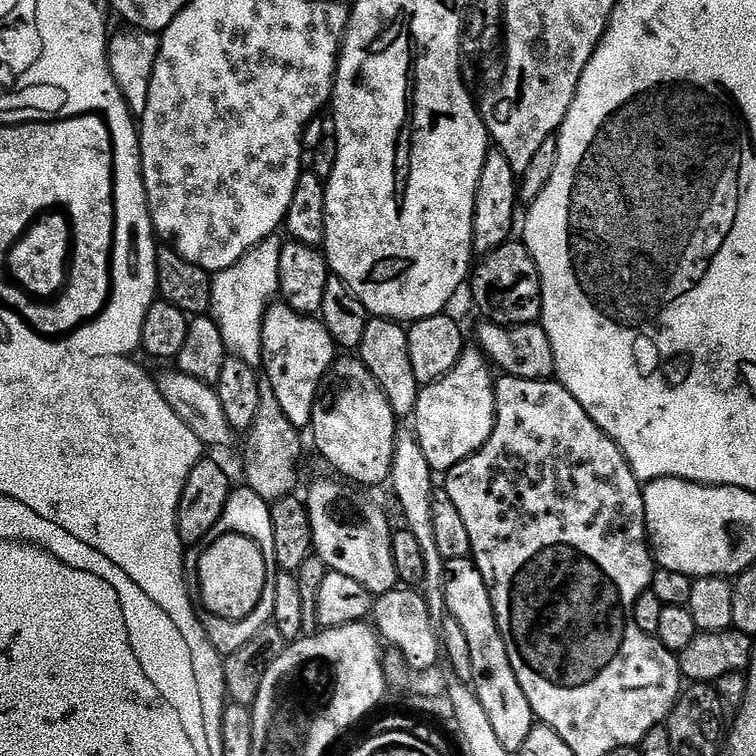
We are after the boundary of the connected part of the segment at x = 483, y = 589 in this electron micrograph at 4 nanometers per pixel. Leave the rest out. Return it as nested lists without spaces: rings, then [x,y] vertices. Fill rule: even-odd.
[[[471,559],[449,560],[444,574],[444,593],[447,615],[462,626],[466,642],[470,645],[470,683],[482,702],[482,710],[486,710],[486,715],[490,717],[490,726],[494,726],[498,742],[502,742],[509,754],[518,754],[526,738],[530,738],[534,717],[530,702],[526,702],[526,694],[522,694],[522,686],[518,686],[514,666],[510,666],[510,654],[506,654],[506,642],[496,621],[491,590]]]

